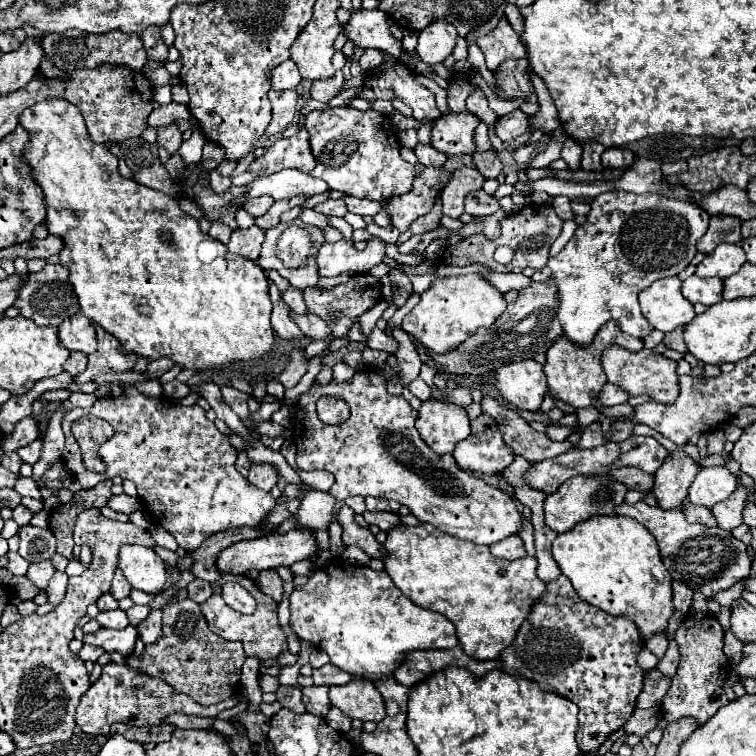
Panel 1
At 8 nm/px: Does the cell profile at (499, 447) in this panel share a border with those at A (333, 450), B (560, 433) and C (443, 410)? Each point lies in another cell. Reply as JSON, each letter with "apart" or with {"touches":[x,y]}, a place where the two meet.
{"A":{"touches":[459,466]},"B":"apart","C":{"touches":[463,439]}}

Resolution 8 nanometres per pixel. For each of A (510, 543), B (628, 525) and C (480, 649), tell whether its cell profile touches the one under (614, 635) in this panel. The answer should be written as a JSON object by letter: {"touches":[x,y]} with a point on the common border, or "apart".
{"A":"apart","B":{"touches":[601,608]},"C":{"touches":[522,621]}}

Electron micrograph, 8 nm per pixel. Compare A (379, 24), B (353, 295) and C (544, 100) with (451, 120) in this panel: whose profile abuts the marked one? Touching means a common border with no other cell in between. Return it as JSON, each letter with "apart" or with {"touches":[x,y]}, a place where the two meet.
{"A":"apart","B":"apart","C":"apart"}

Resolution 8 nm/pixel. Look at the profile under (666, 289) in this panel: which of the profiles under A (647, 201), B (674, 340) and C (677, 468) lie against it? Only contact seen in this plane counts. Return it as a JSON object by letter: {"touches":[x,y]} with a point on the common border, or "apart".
{"A":{"touches":[641,291]},"B":{"touches":[674,329]},"C":"apart"}

